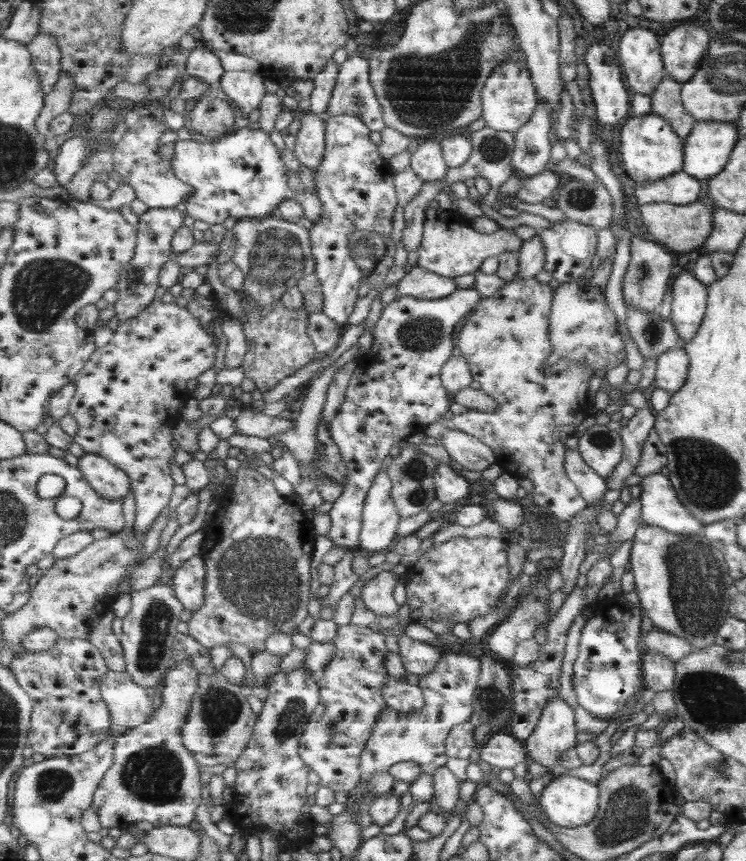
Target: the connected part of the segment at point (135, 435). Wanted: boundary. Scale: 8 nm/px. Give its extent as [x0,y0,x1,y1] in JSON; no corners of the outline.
[70,298,218,534]

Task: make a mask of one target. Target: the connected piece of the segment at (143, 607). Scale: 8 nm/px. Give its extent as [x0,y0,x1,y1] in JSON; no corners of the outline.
[121,583,187,687]

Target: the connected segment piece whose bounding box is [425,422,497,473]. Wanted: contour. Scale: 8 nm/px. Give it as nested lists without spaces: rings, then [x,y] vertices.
[[[443,422],[430,425],[425,435],[442,443],[450,456],[468,470],[482,473],[497,463],[497,455],[489,444],[462,430],[452,429]]]

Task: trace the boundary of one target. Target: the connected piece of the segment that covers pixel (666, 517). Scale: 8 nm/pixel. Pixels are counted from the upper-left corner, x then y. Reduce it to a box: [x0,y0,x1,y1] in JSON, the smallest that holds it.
[641,473,705,535]

